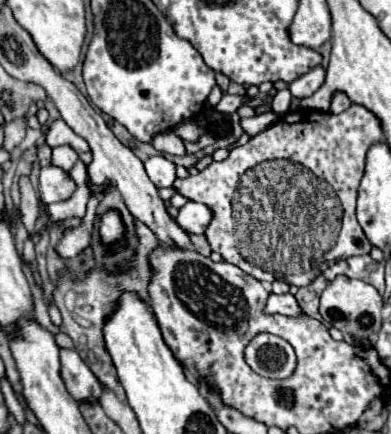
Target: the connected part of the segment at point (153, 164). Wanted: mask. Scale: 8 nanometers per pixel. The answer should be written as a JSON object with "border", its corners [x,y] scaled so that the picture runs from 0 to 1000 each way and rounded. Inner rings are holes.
{"border":[[[391,359],[371,373],[371,392],[381,415],[402,429],[402,433],[422,433],[422,429],[442,429],[453,401],[448,401],[448,378],[432,373],[422,359]]]}

